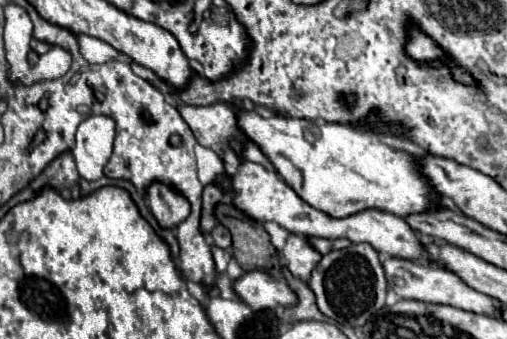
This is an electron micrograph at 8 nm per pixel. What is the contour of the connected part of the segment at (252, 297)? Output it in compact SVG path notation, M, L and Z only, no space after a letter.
M264 271L244 273L244 277L234 281L234 291L254 311L294 307L298 303L298 295L286 279L276 279Z

